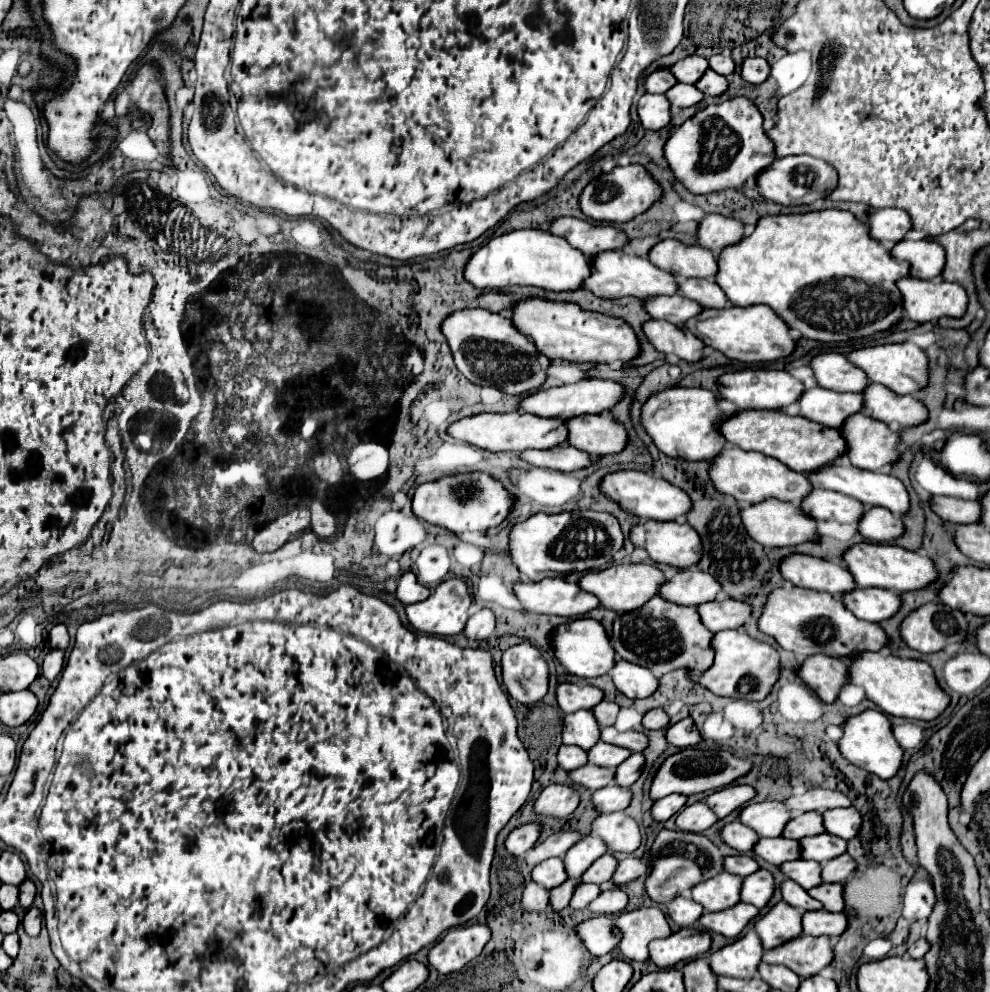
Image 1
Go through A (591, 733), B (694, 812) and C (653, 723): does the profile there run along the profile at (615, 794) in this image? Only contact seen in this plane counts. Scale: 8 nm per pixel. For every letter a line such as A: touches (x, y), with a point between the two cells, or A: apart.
A: apart
B: apart
C: apart

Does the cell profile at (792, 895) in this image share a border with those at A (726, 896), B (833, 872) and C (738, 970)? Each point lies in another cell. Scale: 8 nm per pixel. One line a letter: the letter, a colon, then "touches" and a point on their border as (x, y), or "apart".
A: apart
B: apart
C: apart

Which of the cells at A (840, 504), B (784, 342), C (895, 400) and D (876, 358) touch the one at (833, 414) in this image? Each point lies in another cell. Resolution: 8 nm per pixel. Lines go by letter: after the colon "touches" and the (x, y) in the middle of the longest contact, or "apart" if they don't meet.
A: apart
B: apart
C: touches (863, 402)
D: apart

